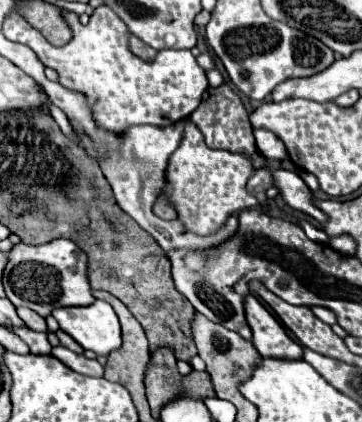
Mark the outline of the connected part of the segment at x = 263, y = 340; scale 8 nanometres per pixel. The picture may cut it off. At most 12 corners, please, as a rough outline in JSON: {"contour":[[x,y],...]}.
{"contour":[[255,295],[245,315],[263,357],[303,359],[303,347]]}

